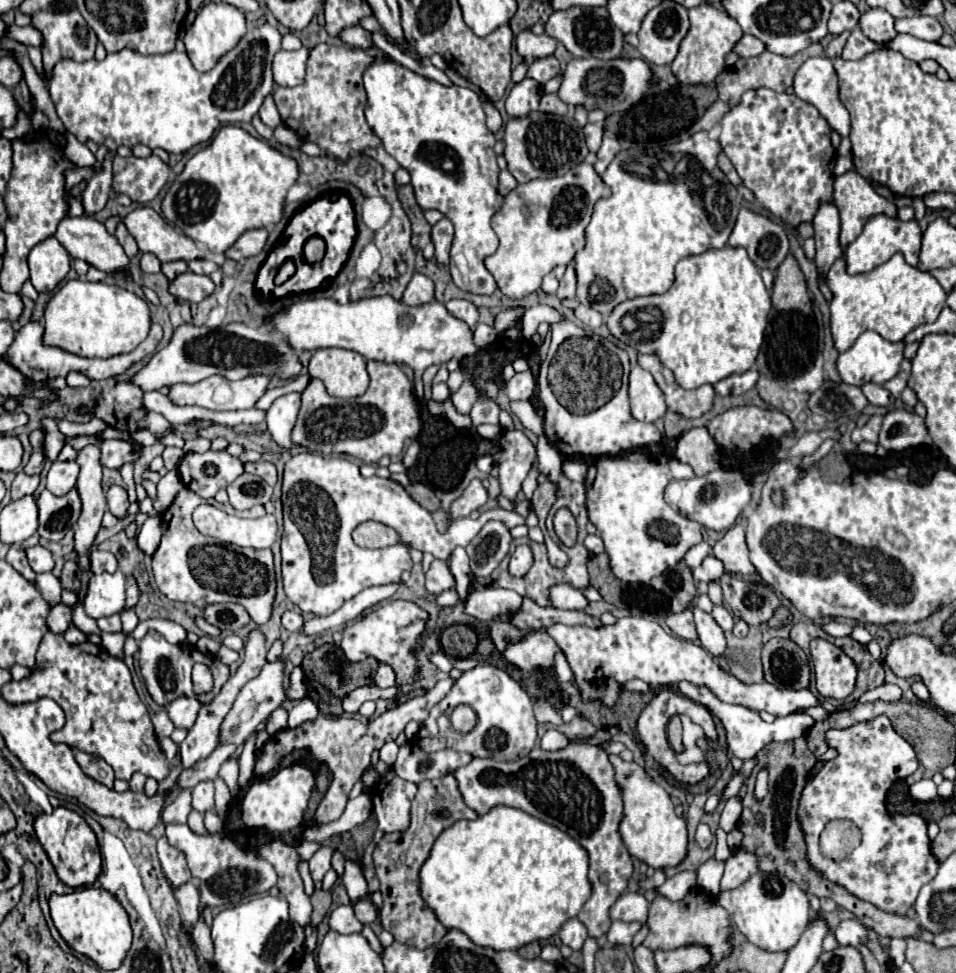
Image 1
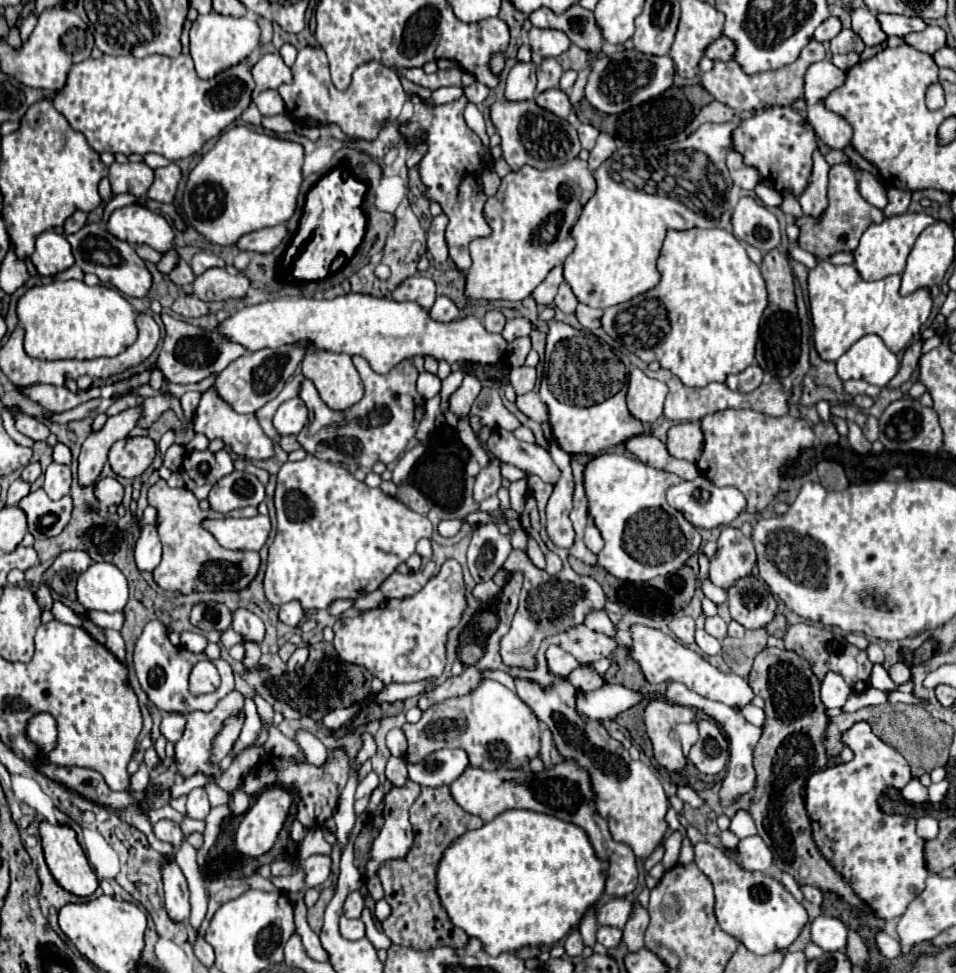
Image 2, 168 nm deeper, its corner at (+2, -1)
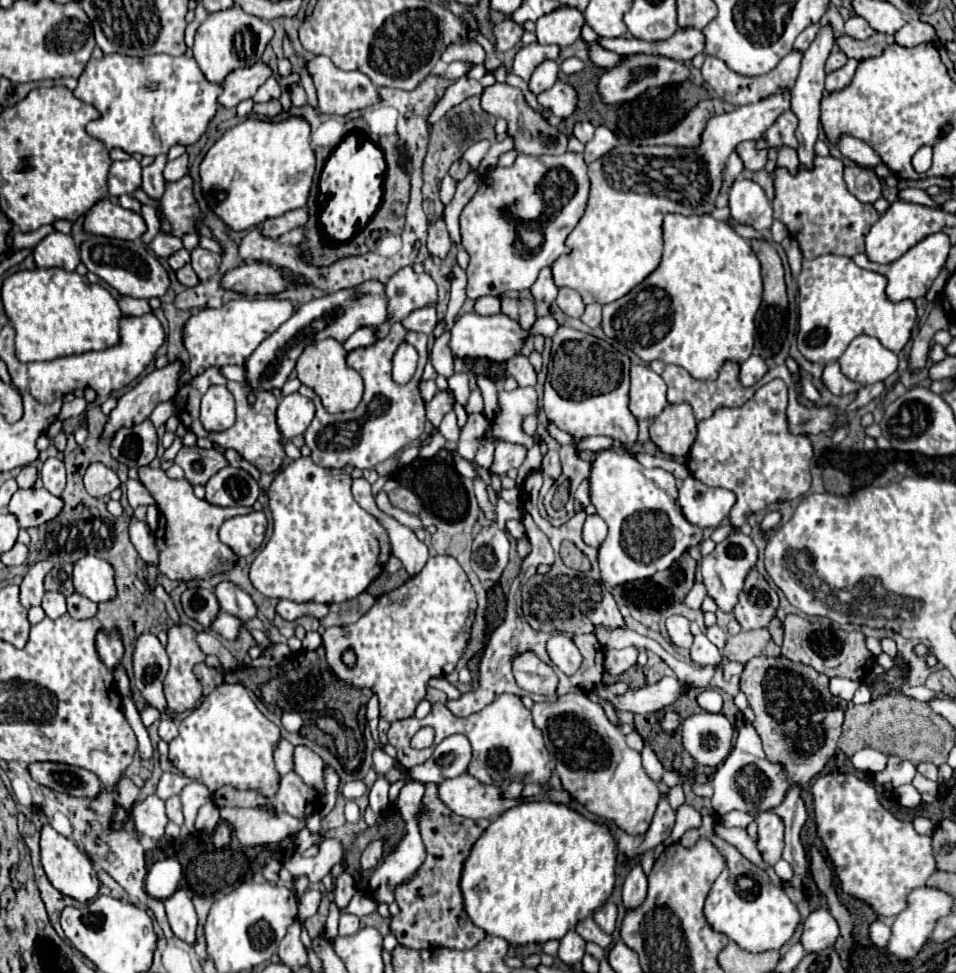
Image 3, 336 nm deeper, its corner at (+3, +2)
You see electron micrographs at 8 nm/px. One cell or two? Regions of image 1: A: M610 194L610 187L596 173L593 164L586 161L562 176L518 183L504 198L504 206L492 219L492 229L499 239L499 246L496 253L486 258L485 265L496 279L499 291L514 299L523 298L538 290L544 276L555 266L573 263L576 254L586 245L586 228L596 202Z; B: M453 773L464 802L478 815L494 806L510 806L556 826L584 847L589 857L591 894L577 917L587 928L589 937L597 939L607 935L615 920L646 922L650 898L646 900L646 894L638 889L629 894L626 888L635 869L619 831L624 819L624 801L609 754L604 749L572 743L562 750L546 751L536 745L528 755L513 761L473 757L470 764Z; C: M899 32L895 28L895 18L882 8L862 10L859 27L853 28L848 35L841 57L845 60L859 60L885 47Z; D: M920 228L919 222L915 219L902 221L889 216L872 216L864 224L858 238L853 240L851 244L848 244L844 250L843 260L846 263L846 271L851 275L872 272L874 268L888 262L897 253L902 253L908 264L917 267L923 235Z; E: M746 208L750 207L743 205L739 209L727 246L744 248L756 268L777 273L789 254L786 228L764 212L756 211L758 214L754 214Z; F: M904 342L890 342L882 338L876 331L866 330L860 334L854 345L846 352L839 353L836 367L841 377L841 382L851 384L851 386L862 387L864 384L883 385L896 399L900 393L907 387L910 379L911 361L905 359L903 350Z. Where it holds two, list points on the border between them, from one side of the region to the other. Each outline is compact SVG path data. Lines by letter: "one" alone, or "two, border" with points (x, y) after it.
A: one
B: two, border (627, 891), (623, 892), (609, 908), (609, 917), (612, 921)
C: two, border (860, 27), (869, 38), (879, 46)
D: one
E: one
F: two, border (904, 358), (896, 373), (882, 384)

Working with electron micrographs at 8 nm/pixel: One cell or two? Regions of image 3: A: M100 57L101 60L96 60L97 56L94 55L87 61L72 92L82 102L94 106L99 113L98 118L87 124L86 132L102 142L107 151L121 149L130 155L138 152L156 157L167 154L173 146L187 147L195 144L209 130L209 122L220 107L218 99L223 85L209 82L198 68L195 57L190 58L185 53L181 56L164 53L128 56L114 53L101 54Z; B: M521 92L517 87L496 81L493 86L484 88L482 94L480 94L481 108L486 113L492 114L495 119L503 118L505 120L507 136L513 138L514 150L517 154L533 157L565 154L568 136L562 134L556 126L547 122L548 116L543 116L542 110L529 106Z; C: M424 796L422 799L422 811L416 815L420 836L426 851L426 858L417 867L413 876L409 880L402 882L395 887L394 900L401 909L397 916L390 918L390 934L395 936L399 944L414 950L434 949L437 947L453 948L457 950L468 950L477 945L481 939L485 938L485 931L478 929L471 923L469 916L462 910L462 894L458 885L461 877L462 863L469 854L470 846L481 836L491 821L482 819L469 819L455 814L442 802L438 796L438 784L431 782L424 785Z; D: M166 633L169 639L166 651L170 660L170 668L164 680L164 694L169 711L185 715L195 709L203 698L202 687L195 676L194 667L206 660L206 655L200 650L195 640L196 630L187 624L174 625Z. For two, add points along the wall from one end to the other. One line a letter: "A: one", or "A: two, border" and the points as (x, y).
A: one
B: one
C: one
D: one

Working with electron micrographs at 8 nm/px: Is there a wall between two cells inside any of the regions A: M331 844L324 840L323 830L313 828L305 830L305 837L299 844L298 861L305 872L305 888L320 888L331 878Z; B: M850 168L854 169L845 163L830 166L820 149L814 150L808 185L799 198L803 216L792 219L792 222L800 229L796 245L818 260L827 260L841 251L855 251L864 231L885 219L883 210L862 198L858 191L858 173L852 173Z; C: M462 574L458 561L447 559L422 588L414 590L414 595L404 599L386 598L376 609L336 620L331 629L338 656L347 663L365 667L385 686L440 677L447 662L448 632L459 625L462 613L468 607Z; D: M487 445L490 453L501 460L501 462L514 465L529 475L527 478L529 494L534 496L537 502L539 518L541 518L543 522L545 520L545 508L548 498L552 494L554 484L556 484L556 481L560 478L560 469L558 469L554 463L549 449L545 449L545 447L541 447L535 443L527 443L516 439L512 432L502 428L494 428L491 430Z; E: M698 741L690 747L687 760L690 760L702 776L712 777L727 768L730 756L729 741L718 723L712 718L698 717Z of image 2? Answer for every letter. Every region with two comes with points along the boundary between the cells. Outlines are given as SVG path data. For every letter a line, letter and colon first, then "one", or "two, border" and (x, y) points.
A: two, border (329, 854), (315, 853), (306, 857), (301, 862)
B: two, border (830, 166), (827, 172), (827, 205), (824, 211), (819, 216), (803, 214)
C: one
D: two, border (529, 476), (536, 474), (553, 485)
E: one

